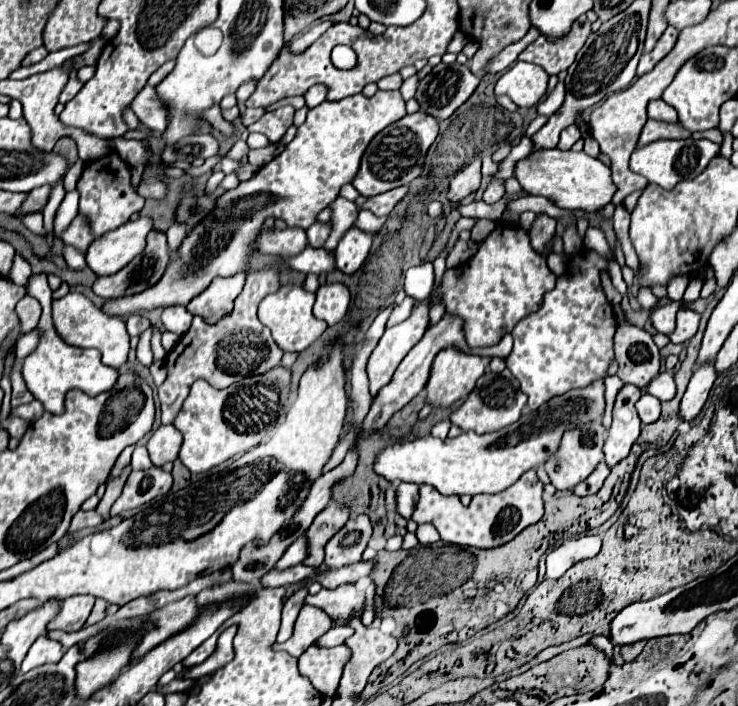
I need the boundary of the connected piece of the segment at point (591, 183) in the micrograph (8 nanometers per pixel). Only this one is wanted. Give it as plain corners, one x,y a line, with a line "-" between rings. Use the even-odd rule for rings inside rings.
536,149
532,155
516,161
514,177
530,195
540,195
554,201
562,209
582,209
582,211
596,211
610,203
612,195
616,193
616,185
612,183
610,169
600,161
584,151
562,151
554,149

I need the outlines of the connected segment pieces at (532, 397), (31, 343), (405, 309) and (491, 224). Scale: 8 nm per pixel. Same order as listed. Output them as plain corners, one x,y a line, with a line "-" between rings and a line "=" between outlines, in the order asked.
596,251
574,255
568,263
568,275
558,277
556,287
544,295
540,309
516,323
512,331
514,347
506,357
506,365
528,395
530,409
538,409
554,395
586,387
606,377
614,361
614,333
618,321
600,287
602,269
606,269
606,259
=
38,327
36,329
32,329
30,333
20,333
20,336
17,341
17,358
24,359
28,356
28,353
32,353
36,347
38,347
38,343
40,343
40,331
38,331
=
406,297
394,311
392,311
392,315
390,315
390,319
388,319
388,325
396,325
396,323
402,323
404,319
408,319
410,315
412,315
412,309
418,305
418,299
414,299
414,297
=
479,219
471,230
471,240
479,243
484,240
496,227
496,222
488,219

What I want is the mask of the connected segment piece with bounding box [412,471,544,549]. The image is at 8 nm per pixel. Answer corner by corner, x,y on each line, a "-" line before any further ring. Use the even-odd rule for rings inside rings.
526,471
518,483
510,485
506,491
496,495
474,495
470,505
462,505
460,497
456,495
442,495
430,485
420,485
420,501
412,519
420,523
432,523
440,537
448,543
462,545
462,547
480,547
488,549
494,545
508,543
518,535
524,527
540,521
544,507
542,507
542,483
536,477
536,471
-
462,513
462,515
460,515

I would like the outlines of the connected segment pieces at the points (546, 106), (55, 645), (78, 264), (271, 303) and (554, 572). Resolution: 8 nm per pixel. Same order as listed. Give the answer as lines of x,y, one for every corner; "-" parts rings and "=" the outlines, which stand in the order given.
559,81
556,85
556,89
544,99
544,101
540,101
538,103
538,107
536,107
536,111
538,111
538,115
544,115
544,117
550,117
560,105
562,105
566,94
566,87
564,82
=
38,637
32,643
26,659
22,661
22,671
30,671
44,663
58,663
58,659
62,659
62,655
64,655
64,649
62,649
60,641
54,641
48,637
=
66,247
66,249
64,249
64,259
66,259
68,267
72,267
72,269
84,269
84,267
86,267
86,257
84,257
84,253
80,253
78,249
=
284,285
278,293
266,295
262,299
258,307
258,317
272,331
272,337
282,351
304,351
324,333
326,323
318,321
312,313
314,302
315,294
304,291
298,285
=
580,535
576,539
568,539
558,549
548,553
546,557
546,577
558,579
562,577
572,565
584,559
592,559
602,549
600,535

